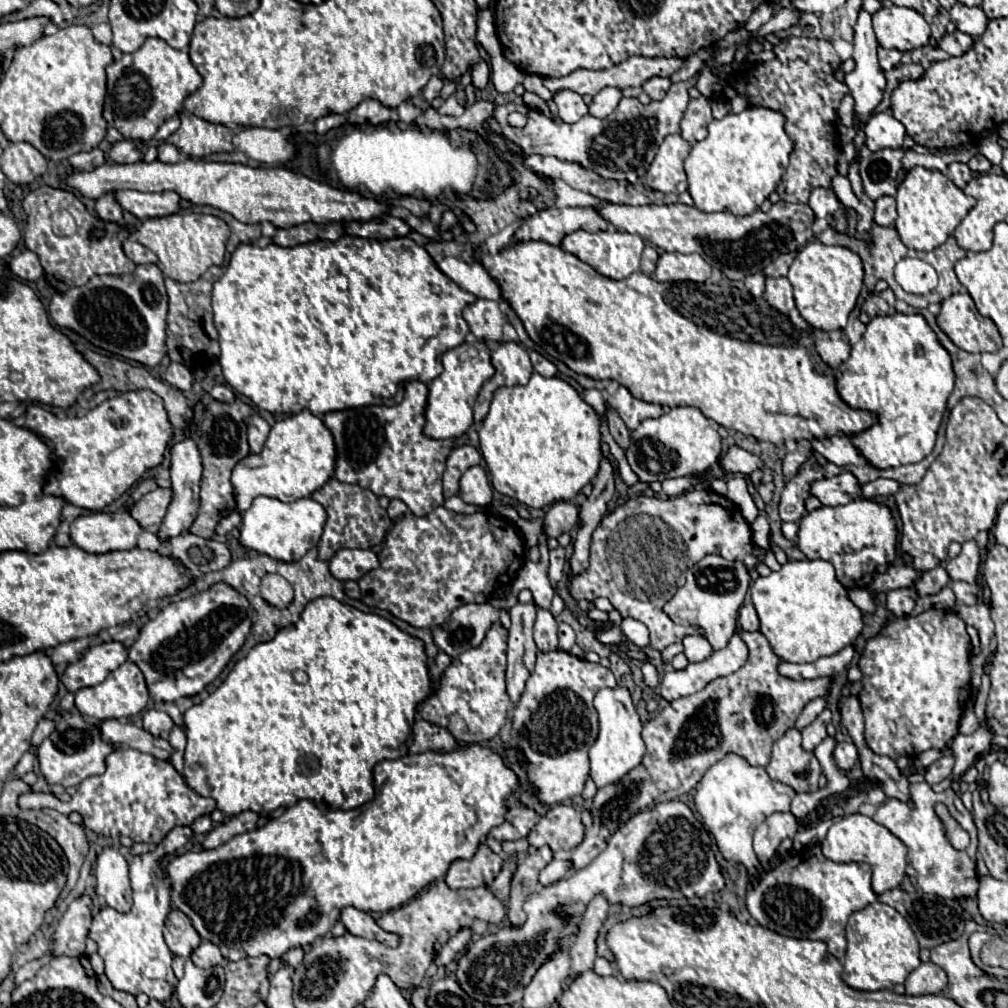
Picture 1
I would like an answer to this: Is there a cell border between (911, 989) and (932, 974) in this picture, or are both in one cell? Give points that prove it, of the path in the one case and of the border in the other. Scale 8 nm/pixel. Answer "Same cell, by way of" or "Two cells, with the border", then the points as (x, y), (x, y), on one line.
Same cell, by way of (923, 986)

